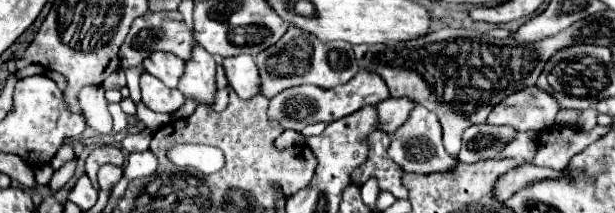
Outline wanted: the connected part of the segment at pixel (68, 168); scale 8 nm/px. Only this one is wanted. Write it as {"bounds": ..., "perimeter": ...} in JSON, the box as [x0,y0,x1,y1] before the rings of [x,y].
{"bounds":[50,157,78,193],"perimeter":[[[74,157],[72,161],[64,163],[60,169],[56,169],[56,171],[54,171],[54,177],[52,177],[52,181],[50,181],[50,189],[52,189],[52,193],[54,193],[54,191],[58,191],[60,187],[64,187],[64,185],[68,183],[68,179],[74,175],[76,161],[78,161],[78,159]]]}

